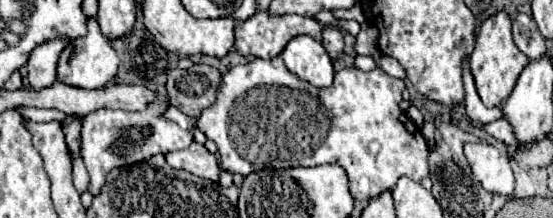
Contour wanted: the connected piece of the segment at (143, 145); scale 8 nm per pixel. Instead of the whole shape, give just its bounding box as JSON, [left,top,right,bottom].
[81,94,193,194]

